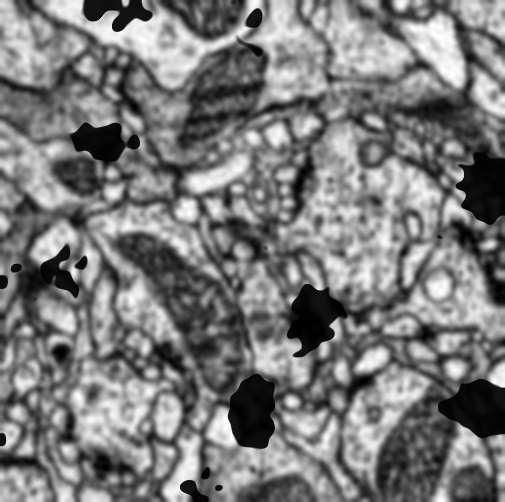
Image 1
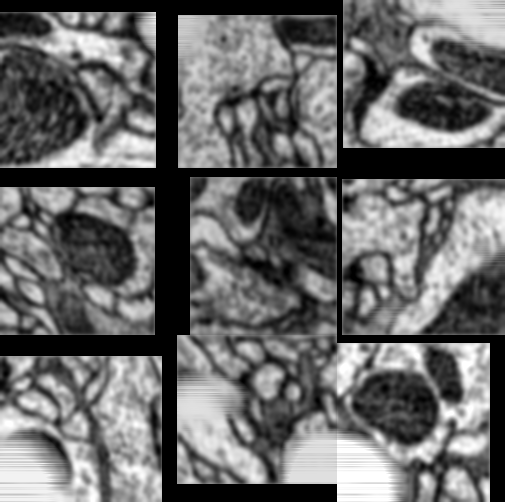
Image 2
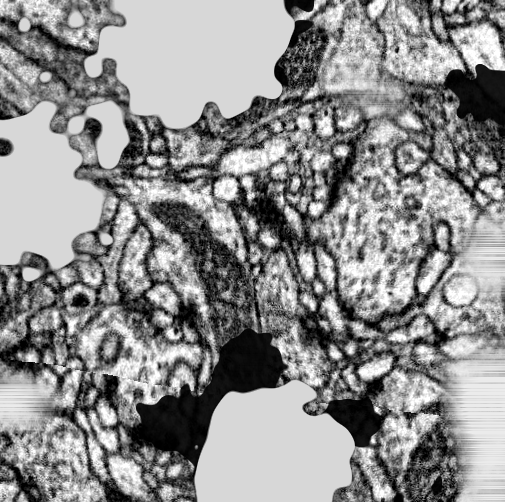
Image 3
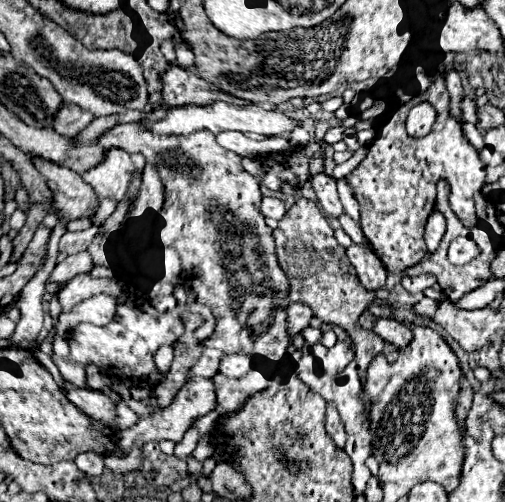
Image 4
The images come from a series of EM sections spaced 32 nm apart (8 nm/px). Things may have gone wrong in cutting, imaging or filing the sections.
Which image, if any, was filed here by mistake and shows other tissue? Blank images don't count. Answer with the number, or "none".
2

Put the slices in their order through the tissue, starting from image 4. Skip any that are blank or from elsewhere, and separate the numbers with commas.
4, 3, 1

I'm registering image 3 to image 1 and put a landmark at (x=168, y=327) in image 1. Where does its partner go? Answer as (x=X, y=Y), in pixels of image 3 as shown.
(x=194, y=290)

